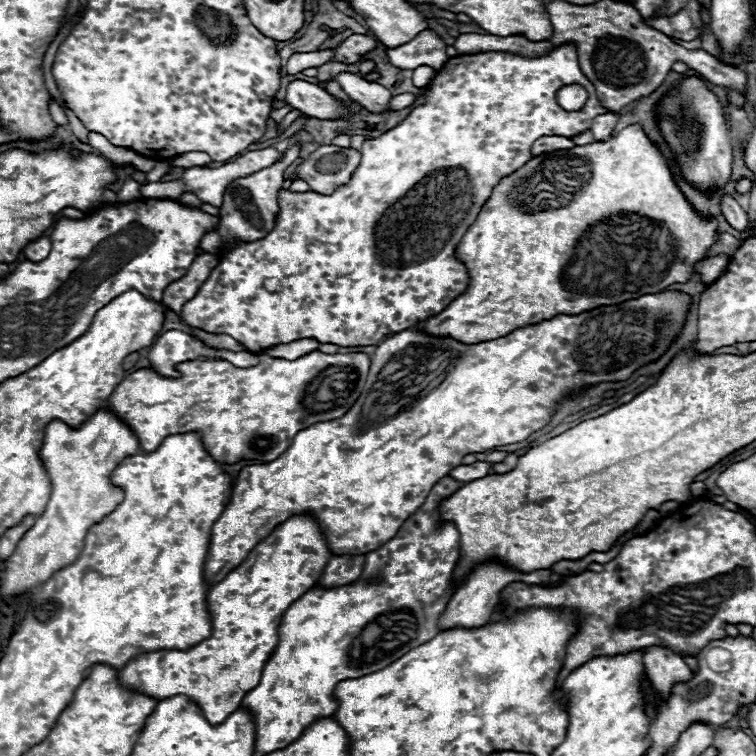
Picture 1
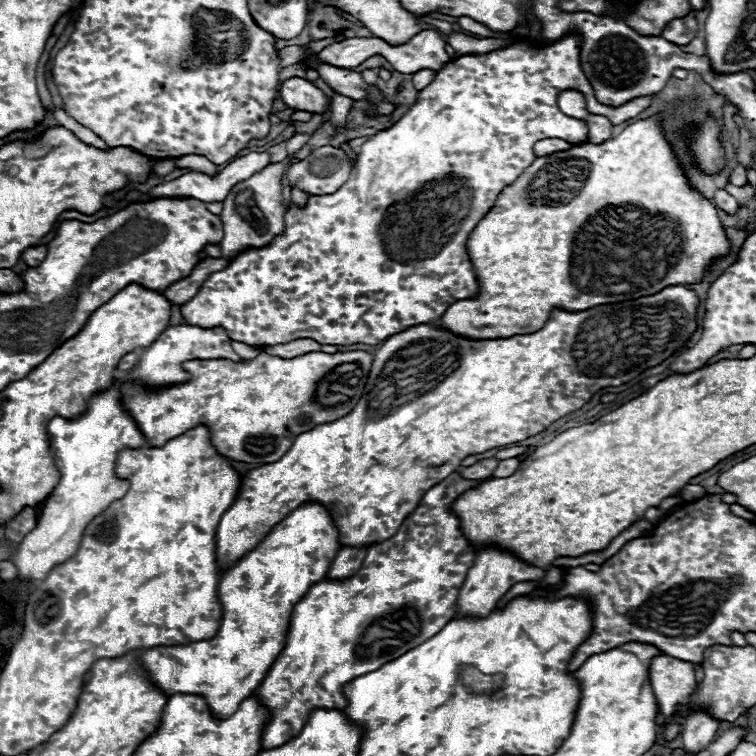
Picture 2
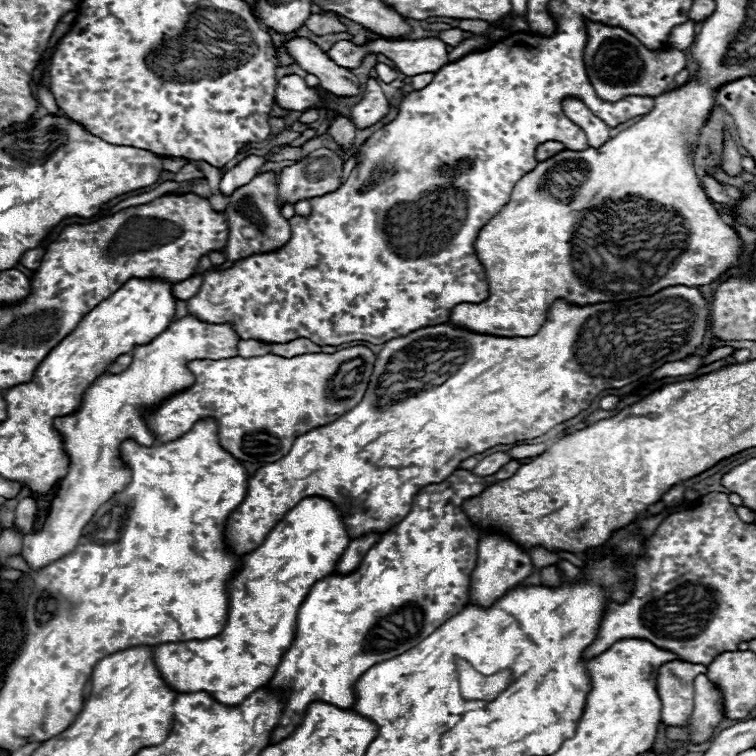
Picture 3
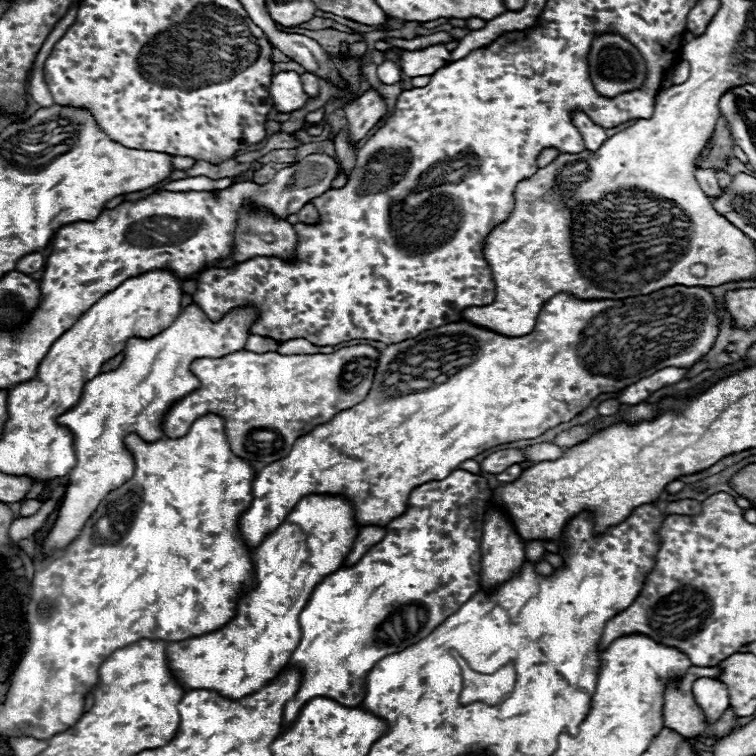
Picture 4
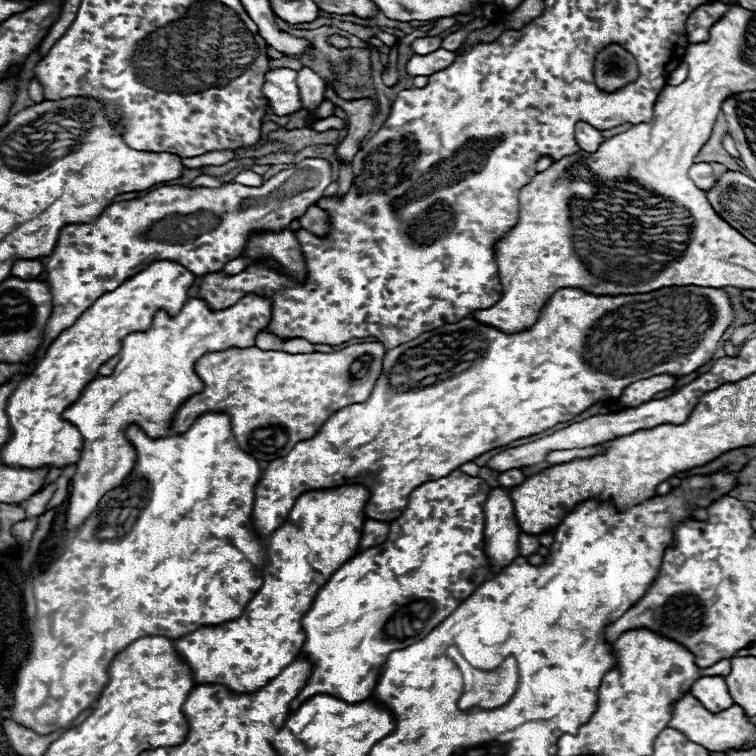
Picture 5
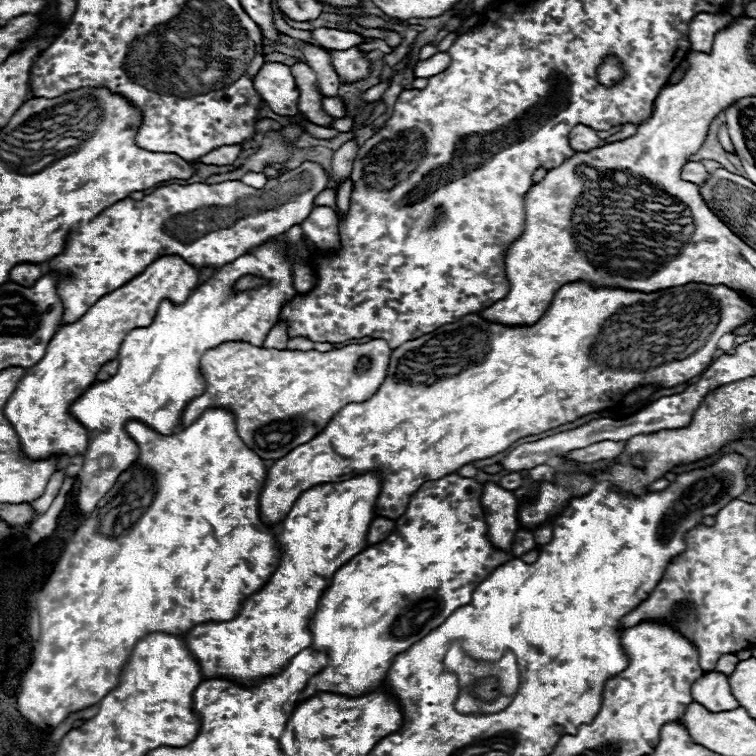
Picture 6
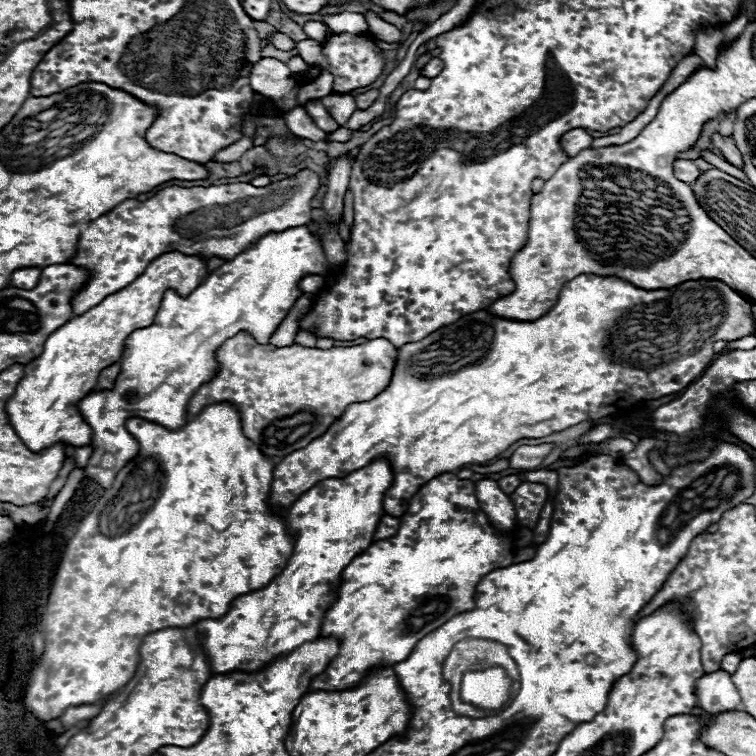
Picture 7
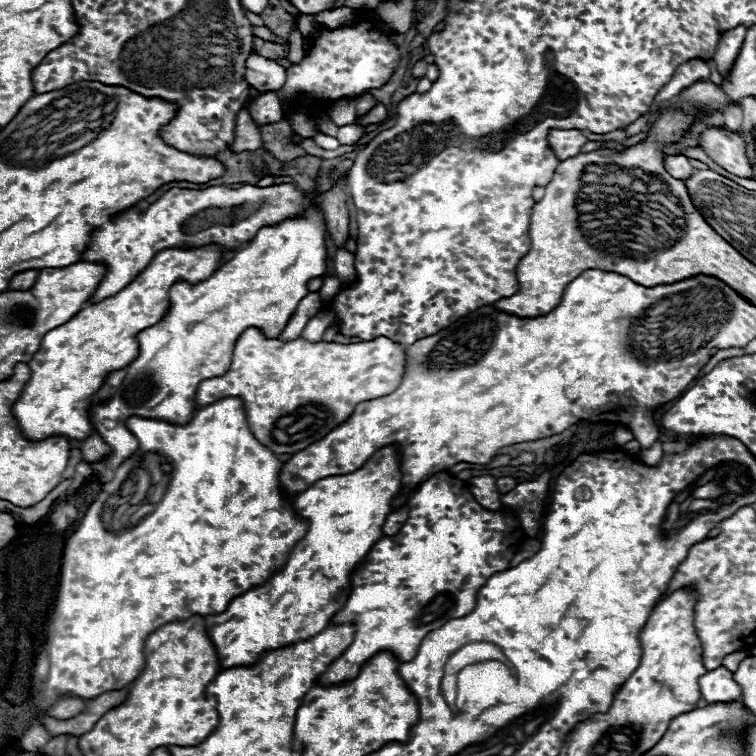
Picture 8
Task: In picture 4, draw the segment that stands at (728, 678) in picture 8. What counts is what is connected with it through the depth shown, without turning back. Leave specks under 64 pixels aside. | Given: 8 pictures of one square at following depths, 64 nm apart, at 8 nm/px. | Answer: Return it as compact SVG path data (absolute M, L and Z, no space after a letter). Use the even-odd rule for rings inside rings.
M698 678L692 686L694 700L700 706L706 724L714 724L728 710L728 690L720 680Z

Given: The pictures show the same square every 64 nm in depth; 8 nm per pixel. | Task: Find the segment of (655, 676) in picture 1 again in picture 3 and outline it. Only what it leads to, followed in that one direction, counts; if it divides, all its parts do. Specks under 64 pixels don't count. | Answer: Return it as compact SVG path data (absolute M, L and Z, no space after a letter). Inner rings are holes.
M682 660L666 662L656 672L656 692L662 702L662 720L684 726L694 708L694 678L706 674L706 666Z

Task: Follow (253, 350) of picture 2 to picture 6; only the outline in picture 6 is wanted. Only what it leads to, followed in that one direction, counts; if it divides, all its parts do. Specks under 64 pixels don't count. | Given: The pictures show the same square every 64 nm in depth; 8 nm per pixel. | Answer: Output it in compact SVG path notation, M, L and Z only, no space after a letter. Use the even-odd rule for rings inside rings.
M276 324L270 332L268 332L268 336L266 336L266 340L264 340L264 348L276 348L276 350L280 350L280 348L286 348L286 342L288 342L290 338L288 338L288 334L286 334L286 324Z

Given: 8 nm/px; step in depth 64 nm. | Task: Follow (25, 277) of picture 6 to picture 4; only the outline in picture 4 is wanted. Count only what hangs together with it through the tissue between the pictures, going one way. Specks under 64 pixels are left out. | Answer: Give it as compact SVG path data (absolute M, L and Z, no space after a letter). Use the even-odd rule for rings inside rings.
M32 252L32 254L28 254L16 262L16 270L20 270L22 274L38 272L38 270L42 270L42 266L44 266L42 252Z

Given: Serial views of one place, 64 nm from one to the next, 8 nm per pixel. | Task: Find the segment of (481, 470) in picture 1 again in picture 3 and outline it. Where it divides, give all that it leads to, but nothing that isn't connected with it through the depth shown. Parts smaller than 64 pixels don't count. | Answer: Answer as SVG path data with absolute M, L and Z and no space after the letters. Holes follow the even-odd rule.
M496 452L496 454L490 454L490 456L486 456L484 460L480 460L478 464L476 464L476 468L472 468L470 472L474 474L474 476L490 476L490 474L494 474L494 472L498 472L506 462L510 462L512 458L506 454L506 452Z

